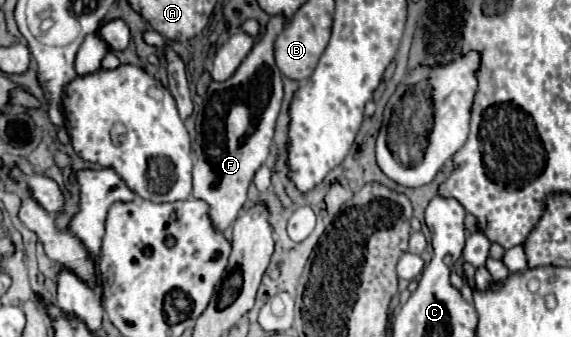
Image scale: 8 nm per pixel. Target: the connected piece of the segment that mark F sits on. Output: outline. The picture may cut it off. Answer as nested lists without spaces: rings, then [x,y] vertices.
[[[274,16],[268,22],[268,30],[252,52],[244,58],[232,78],[224,82],[212,82],[204,98],[204,116],[196,124],[194,150],[194,198],[204,200],[210,210],[212,226],[224,232],[240,214],[248,186],[256,170],[270,154],[274,138],[274,124],[282,104],[282,72],[274,60],[274,40],[284,30],[284,18]]]

